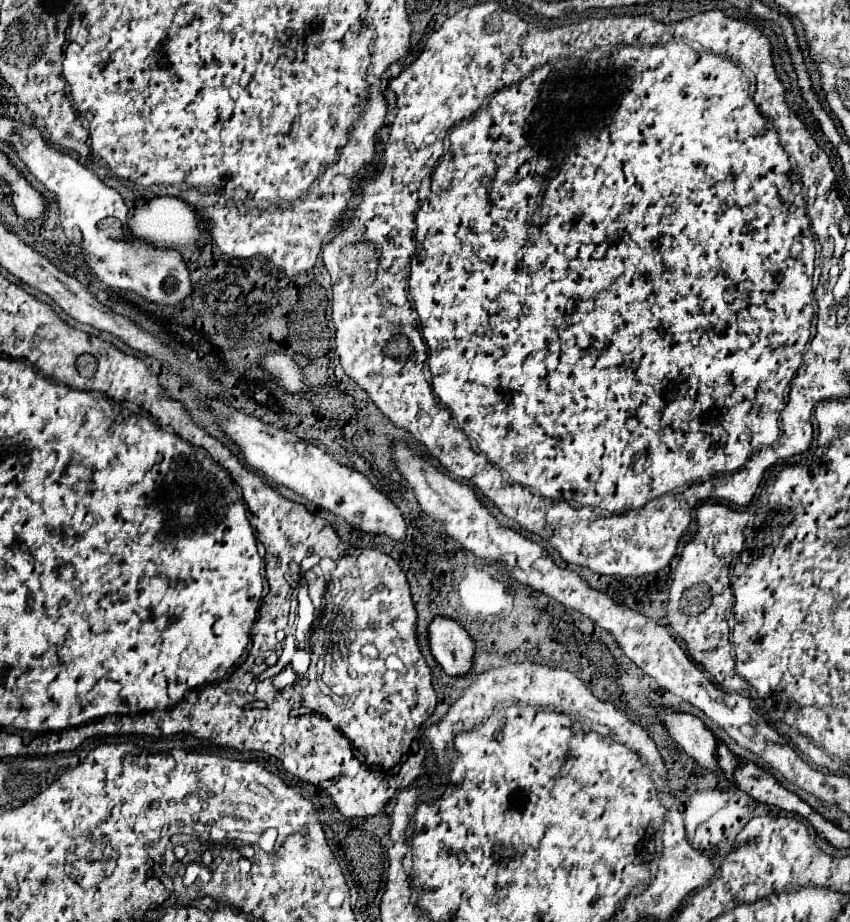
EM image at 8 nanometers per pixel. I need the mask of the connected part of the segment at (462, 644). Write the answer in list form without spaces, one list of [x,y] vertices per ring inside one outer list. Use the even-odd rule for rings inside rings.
[[[435,618],[429,626],[429,644],[445,674],[465,676],[471,672],[475,642],[455,620]]]

